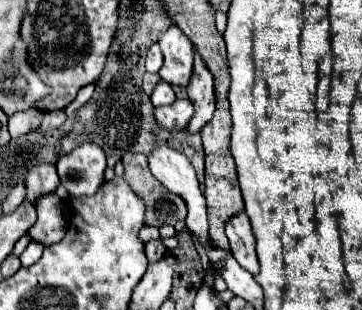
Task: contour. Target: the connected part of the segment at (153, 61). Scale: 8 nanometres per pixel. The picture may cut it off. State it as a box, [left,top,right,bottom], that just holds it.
[146,44,162,72]

